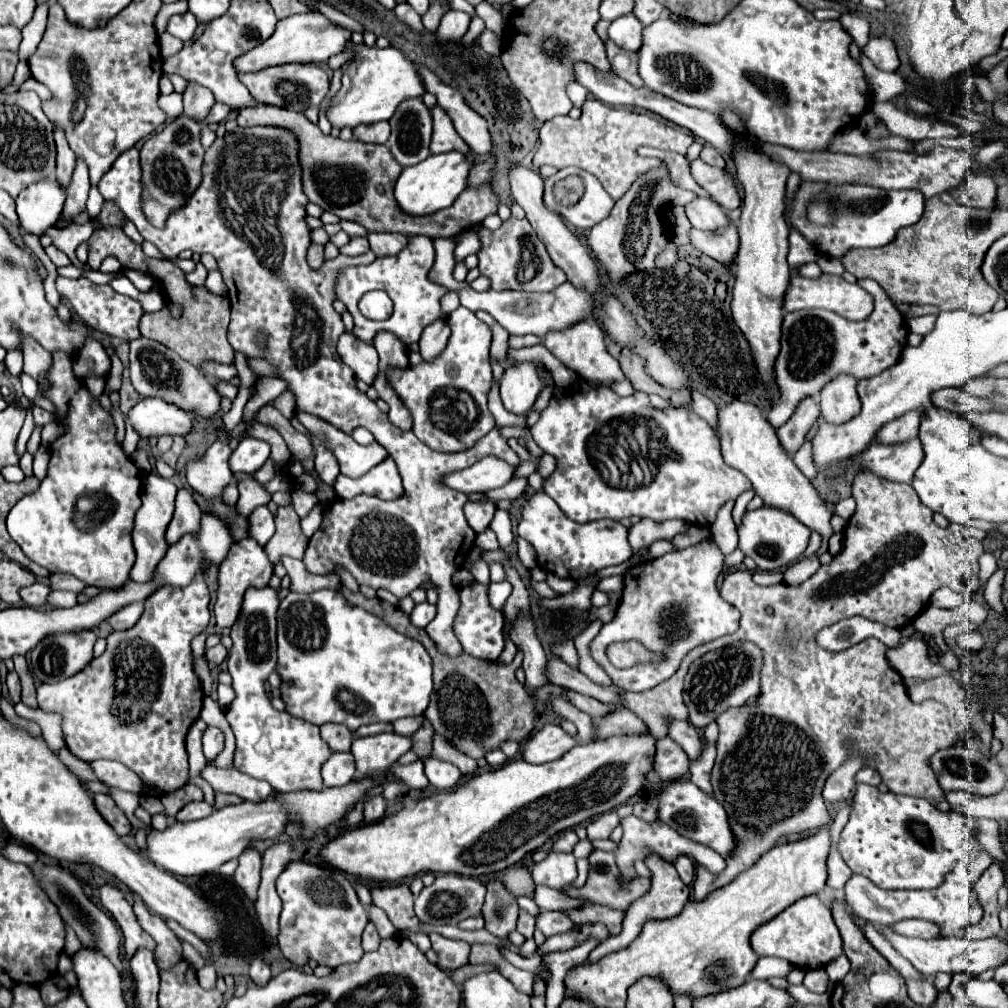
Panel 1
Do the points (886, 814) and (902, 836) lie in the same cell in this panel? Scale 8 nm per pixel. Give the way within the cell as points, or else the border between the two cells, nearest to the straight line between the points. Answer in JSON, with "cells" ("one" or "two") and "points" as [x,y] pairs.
{"cells":"one","points":[[881,819],[885,825],[902,835]]}

